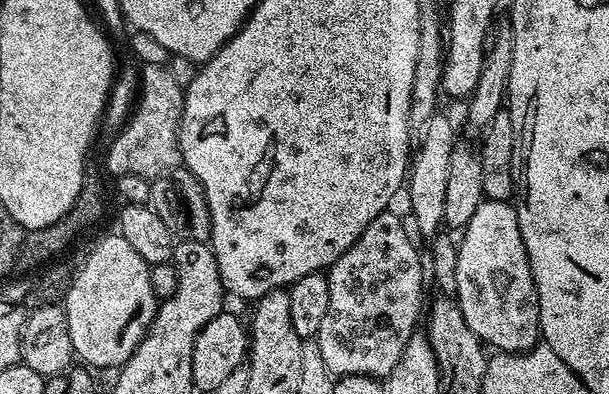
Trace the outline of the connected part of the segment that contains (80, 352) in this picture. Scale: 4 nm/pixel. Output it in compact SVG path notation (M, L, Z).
M113 233L106 239L101 239L89 251L89 256L85 259L85 264L80 268L76 268L73 276L73 286L69 288L63 300L65 316L67 317L67 325L71 329L71 345L73 346L73 354L82 364L88 365L90 368L97 367L113 367L112 369L120 369L130 357L135 353L135 349L143 341L143 337L149 332L151 321L155 317L159 306L159 300L155 297L155 293L151 289L151 273L149 272L150 264L143 261L143 257L139 257L139 253L135 253L135 249L131 249L131 245L127 245L127 241L119 233Z

